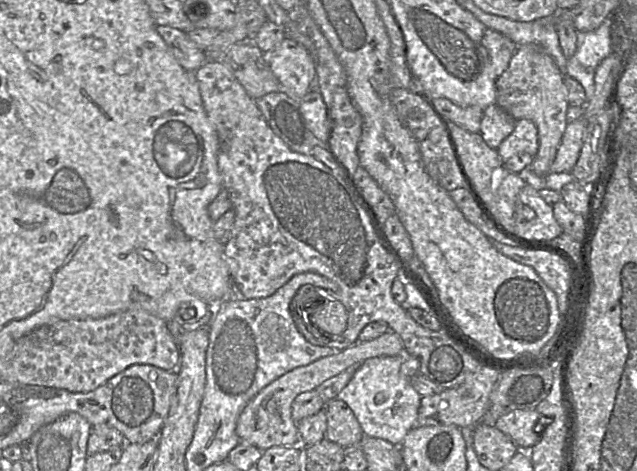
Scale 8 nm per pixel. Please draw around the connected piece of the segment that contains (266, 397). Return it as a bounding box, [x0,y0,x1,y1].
[236,330,404,451]

